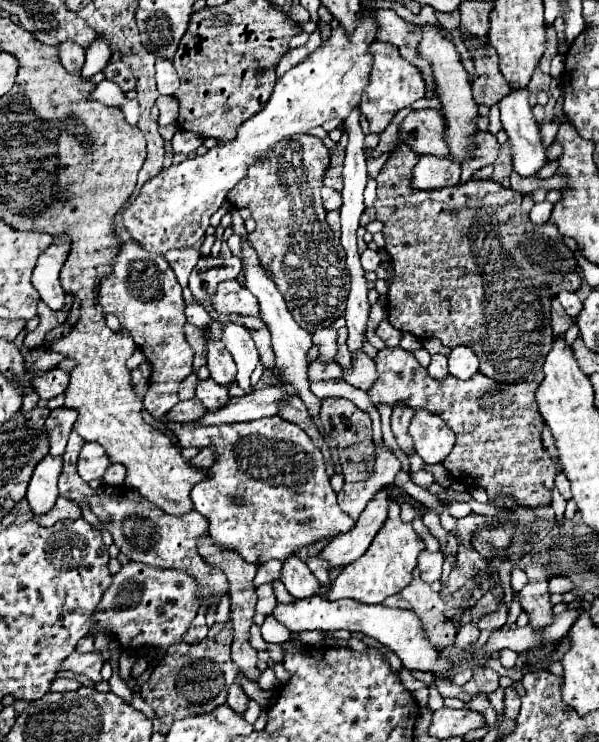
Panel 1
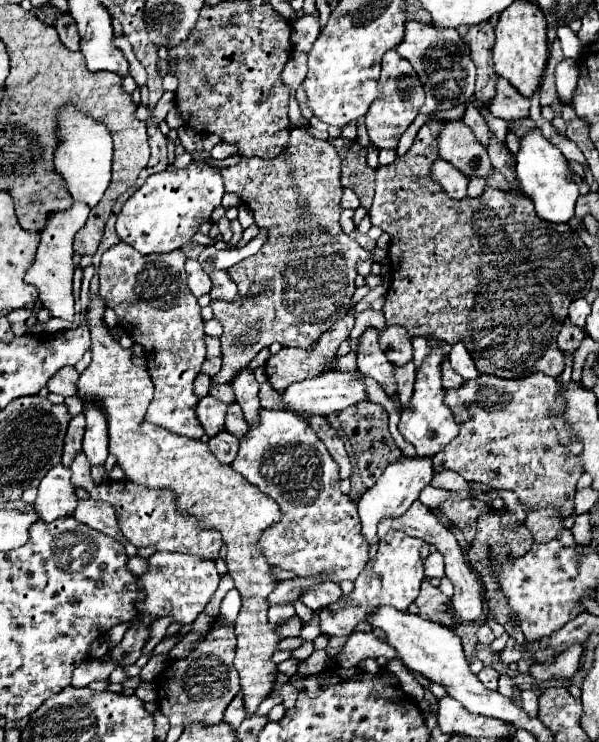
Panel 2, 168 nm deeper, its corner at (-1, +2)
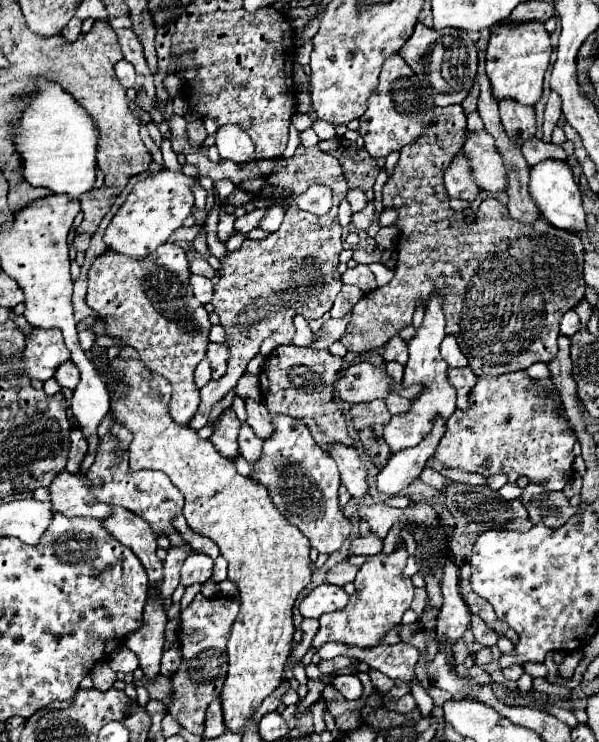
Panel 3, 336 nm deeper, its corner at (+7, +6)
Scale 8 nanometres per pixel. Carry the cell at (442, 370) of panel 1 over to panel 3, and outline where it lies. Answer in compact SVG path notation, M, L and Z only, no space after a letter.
M469 366L449 368L447 374L449 374L449 382L457 390L457 408L467 410L469 408L469 394L471 394L471 388L477 384L477 376L473 374L473 370Z

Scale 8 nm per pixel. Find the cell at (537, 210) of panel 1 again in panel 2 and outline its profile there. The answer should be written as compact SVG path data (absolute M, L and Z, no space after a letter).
M531 128L527 134L519 138L517 152L517 178L521 182L521 190L529 194L535 204L535 212L539 218L547 222L569 222L575 214L575 200L579 196L579 186L569 178L571 166L543 134L539 128Z

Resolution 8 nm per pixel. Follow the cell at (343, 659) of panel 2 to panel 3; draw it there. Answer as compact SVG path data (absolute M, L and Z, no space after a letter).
M413 682L413 690L415 690L415 692L411 692L411 694L413 694L413 698L417 700L417 706L419 706L423 718L429 718L429 716L431 716L431 710L435 708L431 696L425 692L425 688L423 688L419 682Z

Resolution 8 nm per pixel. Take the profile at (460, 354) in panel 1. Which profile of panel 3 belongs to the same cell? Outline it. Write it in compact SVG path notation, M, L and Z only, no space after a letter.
M447 336L441 344L441 356L449 366L467 366L467 358L463 356L463 352L459 350L459 344L455 340L455 336Z

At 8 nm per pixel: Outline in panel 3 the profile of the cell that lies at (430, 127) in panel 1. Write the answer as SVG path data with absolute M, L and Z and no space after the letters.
M485 130L469 132L463 152L473 166L473 178L477 178L477 184L485 192L507 192L509 182L503 158L499 156L495 140Z

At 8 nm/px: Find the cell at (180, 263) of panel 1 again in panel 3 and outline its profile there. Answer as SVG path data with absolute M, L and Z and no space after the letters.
M191 276L191 286L195 292L195 298L201 304L209 304L213 300L213 284L205 276Z

